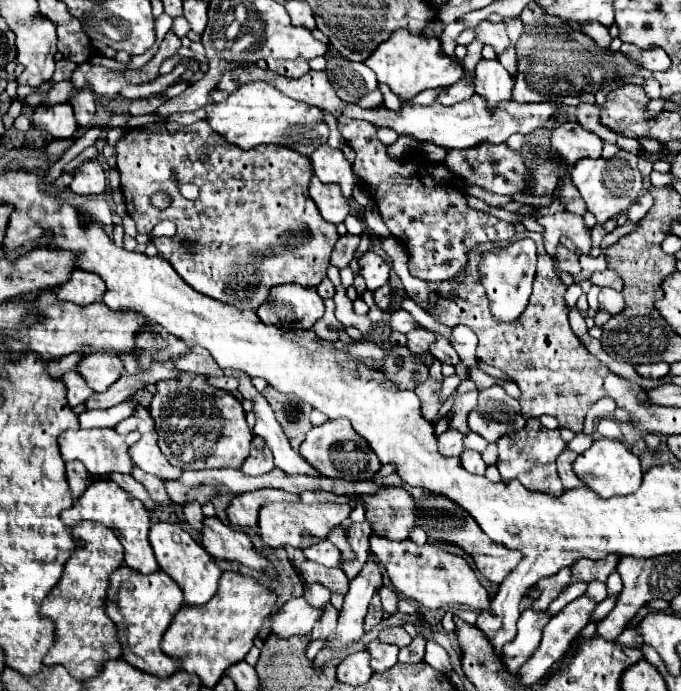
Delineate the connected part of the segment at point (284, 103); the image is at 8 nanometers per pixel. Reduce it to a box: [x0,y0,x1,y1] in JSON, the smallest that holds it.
[205,81,329,157]

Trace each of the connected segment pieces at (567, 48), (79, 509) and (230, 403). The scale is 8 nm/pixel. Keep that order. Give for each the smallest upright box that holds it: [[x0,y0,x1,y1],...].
[[513,5,625,103],[61,479,159,573],[149,383,253,471]]

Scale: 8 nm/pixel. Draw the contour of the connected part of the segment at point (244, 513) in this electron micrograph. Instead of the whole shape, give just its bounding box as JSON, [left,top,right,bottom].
[227,489,299,527]

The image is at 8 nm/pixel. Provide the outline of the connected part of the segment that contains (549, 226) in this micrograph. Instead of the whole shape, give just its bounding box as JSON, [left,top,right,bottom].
[537,211,593,286]

